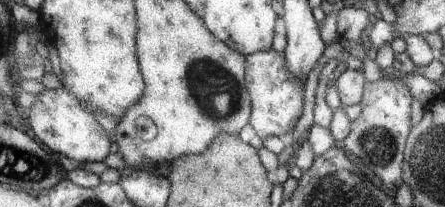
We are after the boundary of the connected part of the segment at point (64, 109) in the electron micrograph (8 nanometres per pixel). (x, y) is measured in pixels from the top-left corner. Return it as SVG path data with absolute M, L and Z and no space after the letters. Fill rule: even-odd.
M45 89L37 95L35 104L30 108L31 112L26 117L35 138L46 144L53 153L68 156L79 163L101 162L109 155L109 136L105 128L68 90Z

